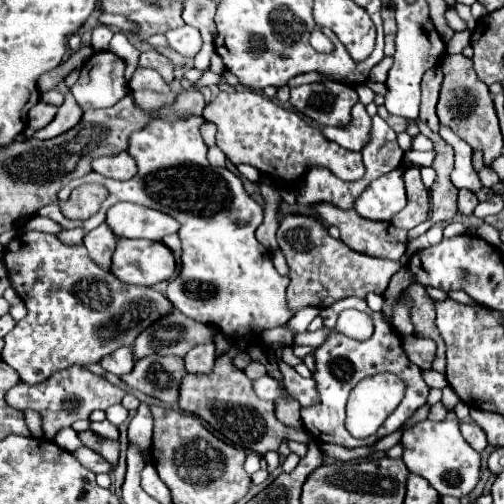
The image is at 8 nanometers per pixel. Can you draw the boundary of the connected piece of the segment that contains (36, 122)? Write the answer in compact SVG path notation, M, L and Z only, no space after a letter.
M38 101L38 105L34 105L34 109L30 109L28 113L28 125L34 129L42 129L56 117L56 111L58 109L54 105Z

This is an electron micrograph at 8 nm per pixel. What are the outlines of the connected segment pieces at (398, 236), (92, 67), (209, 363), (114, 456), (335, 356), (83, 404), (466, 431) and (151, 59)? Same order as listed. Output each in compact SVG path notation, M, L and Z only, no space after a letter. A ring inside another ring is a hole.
M318 203L310 207L312 211L316 211L328 225L336 225L340 229L340 239L348 241L354 239L354 243L346 243L350 249L362 253L362 255L370 255L370 257L380 257L380 259L400 259L406 251L406 231L394 227L392 223L374 223L374 221L366 221L362 217L356 215L354 209L338 209L336 205L330 203Z
M110 51L94 53L84 63L80 79L70 91L84 111L116 105L116 101L130 95L124 59Z
M202 343L192 349L188 373L210 373L214 367L214 343Z
M91 430L80 432L79 437L84 445L88 445L94 451L98 451L108 463L112 463L112 465L118 463L118 441L98 437Z
M344 297L342 301L336 301L334 305L326 307L326 309L320 309L320 317L324 319L324 327L330 329L326 341L316 347L314 351L314 365L316 365L316 371L312 373L312 379L316 381L316 391L320 395L320 403L314 403L314 405L308 405L308 407L302 407L300 409L300 417L302 417L302 423L306 427L306 431L316 439L316 441L322 441L326 443L326 383L328 385L328 393L330 393L330 387L334 387L334 397L332 397L332 411L334 411L334 443L336 445L342 445L342 447L360 447L362 443L364 445L372 445L374 441L389 435L402 427L404 421L408 417L414 415L414 411L418 407L422 407L428 399L428 385L424 383L424 377L422 377L422 369L418 369L416 365L410 363L410 359L406 357L406 351L402 349L402 339L398 335L398 331L384 319L384 315L378 311L370 311L366 301L360 299L360 297ZM348 307L354 307L354 309L360 309L364 313L368 313L374 321L374 335L368 339L368 341L356 341L356 339L348 339L344 335L340 335L334 327L336 327L336 319L338 319L338 313L348 309ZM380 371L392 371L396 373L398 377L402 377L406 383L408 383L408 391L406 391L406 397L402 399L402 403L387 417L383 425L378 429L377 433L373 437L368 439L354 439L346 427L344 427L344 407L346 407L346 399L348 399L348 393L354 389L354 385L368 377L368 375L374 375L374 373L380 373Z
M70 367L64 371L54 373L50 379L46 379L40 385L26 385L26 383L18 383L14 385L8 393L6 393L6 401L22 411L22 409L34 409L42 415L42 427L44 427L44 437L48 441L54 439L54 435L64 429L70 427L74 421L78 419L88 419L88 415L94 409L108 409L110 405L116 405L122 401L122 397L126 395L124 389L108 383L104 377L98 377L94 373L90 373L84 367Z
M462 423L460 425L460 431L462 431L462 437L476 449L476 451L482 451L488 441L486 441L486 433L482 433L482 429L474 423Z
M150 49L150 51L144 51L140 55L140 65L142 67L150 67L154 71L158 71L166 83L172 83L174 81L174 75L172 75L172 61L164 55L160 55L156 49Z

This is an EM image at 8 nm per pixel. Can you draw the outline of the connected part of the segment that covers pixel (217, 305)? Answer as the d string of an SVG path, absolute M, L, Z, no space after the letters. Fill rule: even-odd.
M190 117L178 123L156 119L130 137L128 153L138 163L138 173L132 179L114 181L98 173L88 173L82 179L70 181L58 193L58 199L66 201L78 185L106 185L108 197L94 217L70 221L58 205L46 205L38 215L60 223L64 229L84 227L90 231L104 221L106 209L118 201L164 211L180 223L178 235L182 241L182 269L180 275L170 281L166 297L190 319L206 325L212 323L228 337L238 335L238 339L250 339L294 317L286 305L286 287L290 279L276 271L268 249L254 237L256 227L262 223L262 207L246 193L242 179L228 169L212 171L208 165L200 125L202 117ZM238 221L244 221L244 225L238 225Z

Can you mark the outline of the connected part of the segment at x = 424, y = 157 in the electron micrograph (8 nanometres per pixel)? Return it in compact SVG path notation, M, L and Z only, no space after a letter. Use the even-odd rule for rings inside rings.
M408 151L404 155L404 161L412 165L432 165L432 159L434 159L432 151Z

